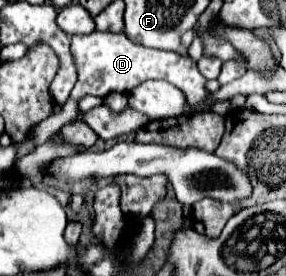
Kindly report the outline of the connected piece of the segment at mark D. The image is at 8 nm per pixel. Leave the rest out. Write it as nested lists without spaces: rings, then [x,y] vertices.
[[[96,30],[86,36],[72,36],[72,54],[74,54],[76,70],[78,70],[78,82],[72,88],[62,110],[32,128],[31,138],[36,147],[45,143],[62,126],[79,116],[78,100],[84,98],[86,94],[104,98],[110,92],[128,92],[144,80],[166,80],[166,82],[174,84],[178,90],[182,90],[186,102],[190,106],[194,106],[198,112],[212,110],[212,106],[216,104],[216,102],[208,100],[210,92],[206,90],[206,78],[202,78],[202,74],[198,72],[196,62],[192,58],[184,58],[184,56],[168,52],[168,50],[156,50],[156,48],[146,48],[146,46],[134,44],[126,38],[124,32],[114,34],[114,32],[98,32]]]

